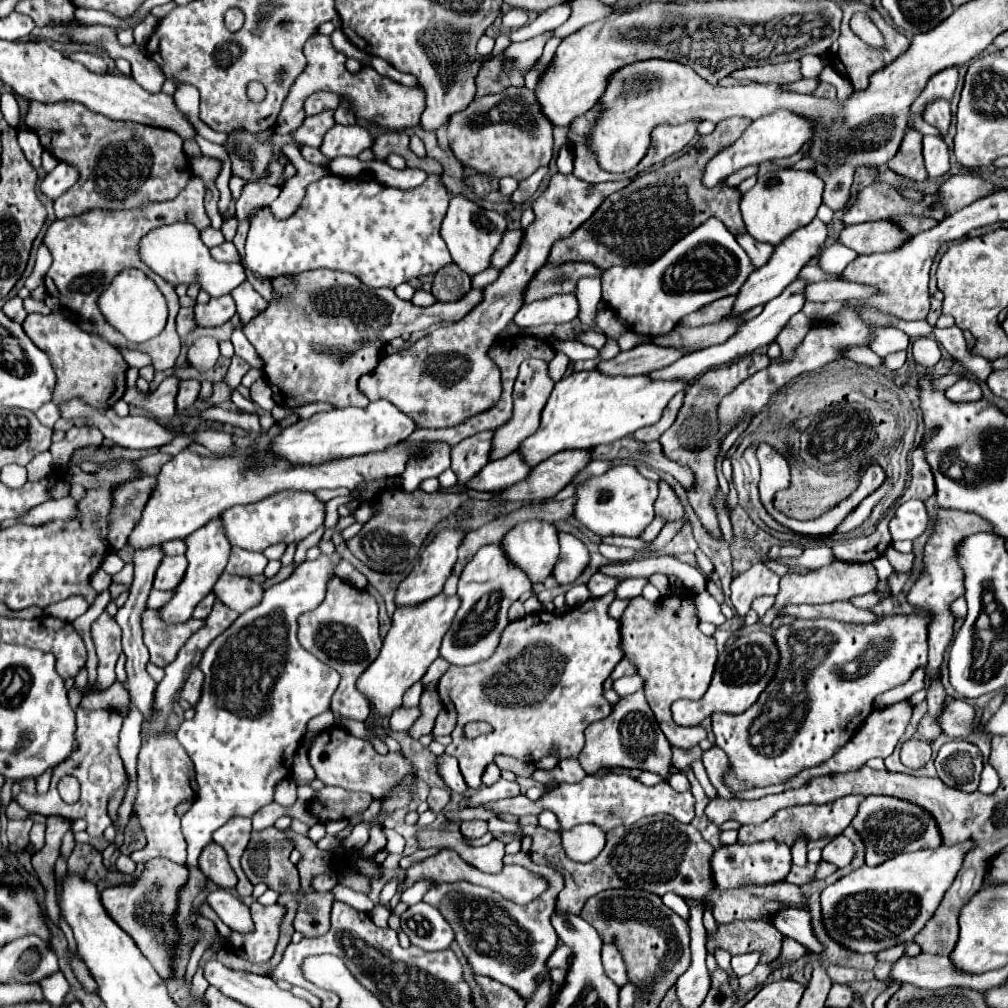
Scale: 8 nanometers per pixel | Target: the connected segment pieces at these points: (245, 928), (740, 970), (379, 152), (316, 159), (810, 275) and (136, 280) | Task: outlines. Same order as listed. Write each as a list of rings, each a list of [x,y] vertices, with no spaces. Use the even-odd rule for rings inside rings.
[[[213,890],[207,896],[209,906],[217,912],[217,916],[233,930],[239,934],[247,934],[253,932],[255,924],[251,920],[251,912],[249,906],[235,894],[227,892],[227,890]]]
[[[749,952],[743,956],[733,956],[731,958],[731,968],[735,972],[735,976],[745,976],[749,972],[753,972],[753,968],[759,964],[761,952]]]
[[[387,132],[375,140],[373,152],[377,160],[385,160],[389,154],[399,154],[409,164],[409,134],[407,132]]]
[[[303,146],[303,148],[301,148],[301,154],[303,154],[303,158],[305,158],[307,162],[311,162],[311,164],[317,164],[317,166],[321,166],[321,164],[329,166],[329,162],[331,162],[331,158],[323,156],[319,148],[311,148],[311,146]]]
[[[820,254],[815,255],[803,270],[801,270],[801,274],[799,274],[799,278],[805,278],[805,280],[809,280],[809,282],[817,282],[817,280],[841,280],[843,278],[843,274],[833,274],[833,276],[829,276],[829,274],[825,274],[825,272],[821,272],[821,268],[819,268],[818,261],[820,258]]]
[[[141,270],[121,272],[113,280],[113,284],[101,294],[99,308],[107,316],[107,322],[113,324],[131,342],[145,342],[157,336],[167,320],[167,304],[163,294],[159,292],[157,284],[149,280],[149,276],[145,276]]]

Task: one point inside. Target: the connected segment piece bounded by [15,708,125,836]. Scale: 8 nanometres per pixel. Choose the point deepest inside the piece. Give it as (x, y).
(96, 764)

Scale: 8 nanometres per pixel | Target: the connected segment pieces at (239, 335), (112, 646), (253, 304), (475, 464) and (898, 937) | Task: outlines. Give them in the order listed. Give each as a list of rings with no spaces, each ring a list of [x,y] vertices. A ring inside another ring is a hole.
[[[237,326],[237,328],[233,330],[233,338],[231,338],[231,342],[233,342],[233,346],[235,346],[235,356],[243,358],[251,368],[263,372],[263,360],[259,360],[255,348],[249,344],[249,340],[245,338],[245,334],[241,332],[241,326]]]
[[[103,612],[91,624],[91,638],[99,658],[99,668],[97,668],[99,676],[93,690],[103,692],[115,682],[115,664],[121,656],[121,630],[117,628],[113,616]]]
[[[245,280],[241,286],[237,286],[231,292],[235,304],[237,304],[237,314],[243,324],[247,324],[253,316],[257,316],[261,310],[267,308],[267,302],[253,290],[253,286]]]
[[[491,430],[479,432],[477,436],[471,436],[451,448],[451,470],[457,474],[459,484],[469,482],[489,462],[489,436],[493,436]]]
[[[965,840],[953,846],[941,844],[939,848],[897,854],[885,864],[875,868],[863,866],[849,876],[843,876],[821,894],[825,928],[845,948],[861,954],[877,954],[891,946],[911,942],[937,910],[945,890],[953,884],[965,854],[973,846],[973,840]]]

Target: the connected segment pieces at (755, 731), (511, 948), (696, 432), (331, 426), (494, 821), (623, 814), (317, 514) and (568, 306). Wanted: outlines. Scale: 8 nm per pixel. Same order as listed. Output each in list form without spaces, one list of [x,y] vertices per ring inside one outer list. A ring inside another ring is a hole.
[[[909,614],[883,616],[883,620],[877,624],[845,624],[825,618],[795,620],[793,624],[775,630],[773,636],[777,640],[777,646],[781,648],[781,664],[777,676],[759,696],[757,704],[753,704],[743,714],[715,712],[711,716],[717,746],[729,758],[729,770],[723,776],[725,786],[733,794],[737,794],[741,790],[781,784],[781,778],[793,778],[801,770],[819,766],[829,760],[861,728],[865,714],[869,716],[873,712],[873,700],[879,694],[907,682],[917,668],[927,666],[927,626],[929,616]],[[851,660],[865,662],[867,668],[851,674],[851,678],[845,678],[843,668]]]
[[[519,852],[515,856],[505,854],[503,864],[521,864],[529,870],[539,872],[549,880],[549,890],[533,902],[529,902],[527,906],[517,906],[489,888],[481,888],[467,880],[459,880],[451,884],[435,884],[423,896],[423,902],[439,908],[445,920],[449,920],[449,924],[455,930],[455,940],[459,942],[465,958],[479,976],[489,976],[521,992],[521,996],[529,1000],[537,986],[533,978],[543,976],[547,972],[545,962],[557,948],[557,934],[551,926],[551,914],[555,910],[555,900],[557,894],[563,890],[565,880],[555,868],[535,864],[527,852]]]
[[[753,352],[753,354],[745,354],[741,356],[741,360],[735,360],[733,364],[727,364],[723,368],[713,368],[713,370],[707,370],[705,374],[697,376],[693,380],[693,384],[689,384],[689,388],[685,390],[685,400],[683,400],[683,406],[677,414],[677,420],[673,422],[673,426],[663,432],[663,436],[659,438],[661,446],[663,446],[663,452],[665,456],[669,456],[671,460],[679,462],[679,464],[685,464],[689,468],[693,468],[693,474],[695,474],[695,488],[689,490],[689,502],[691,506],[695,508],[697,516],[701,518],[703,526],[719,536],[721,534],[721,528],[719,528],[719,522],[717,522],[717,516],[715,516],[715,510],[711,506],[711,498],[715,496],[717,492],[717,476],[715,476],[715,458],[721,450],[721,442],[723,442],[723,432],[719,430],[719,418],[717,418],[717,408],[719,408],[719,402],[721,398],[727,394],[727,392],[733,392],[737,384],[741,384],[745,378],[753,376],[755,372],[767,368],[771,362],[771,358],[767,354],[761,354],[761,352]]]
[[[375,400],[365,408],[343,408],[317,412],[307,420],[295,422],[285,428],[271,444],[271,452],[285,456],[287,460],[329,460],[333,456],[355,456],[361,452],[375,452],[403,442],[415,432],[417,426],[411,416],[395,408],[387,400]]]
[[[493,817],[487,821],[487,825],[491,833],[510,833],[518,835],[520,839],[524,838],[519,824],[502,821],[497,817]]]
[[[607,772],[607,774],[585,776],[577,784],[567,784],[567,782],[557,784],[555,790],[543,794],[539,800],[533,800],[533,802],[525,794],[519,794],[519,796],[505,798],[493,804],[485,804],[485,806],[495,812],[509,812],[515,816],[525,816],[525,814],[539,816],[543,810],[551,810],[559,818],[563,830],[571,830],[573,826],[579,826],[579,824],[595,824],[603,832],[609,832],[621,824],[633,824],[639,818],[653,816],[653,814],[671,814],[673,818],[685,824],[685,822],[691,822],[695,816],[693,804],[695,800],[691,792],[675,792],[667,782],[665,784],[661,782],[657,786],[645,786],[631,776]]]
[[[279,492],[277,496],[269,496],[269,500],[261,500],[257,504],[229,508],[223,516],[227,538],[233,546],[251,552],[263,552],[273,544],[291,544],[301,542],[309,534],[313,534],[325,522],[325,504],[311,492]]]
[[[563,294],[563,296],[551,296],[523,306],[513,320],[519,326],[529,328],[529,326],[541,326],[541,324],[571,322],[577,318],[577,314],[579,314],[577,298],[573,294]]]

